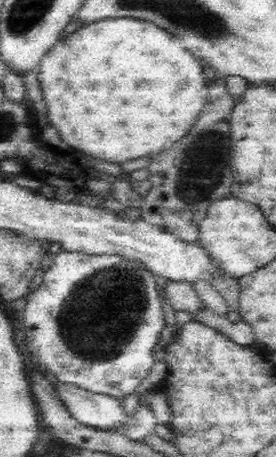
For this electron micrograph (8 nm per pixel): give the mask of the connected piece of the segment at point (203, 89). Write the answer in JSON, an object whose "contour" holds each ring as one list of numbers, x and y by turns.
{"contour":[[115,18,101,19,94,23,86,24,75,31,71,36,58,40,56,44,43,56,38,65,38,80,43,84,45,90,45,98,47,98,47,106,49,106,49,120,51,124,55,124,55,128,59,130,59,134,71,144,81,148,83,152,91,154,97,160,105,160,105,162,125,162,129,158,143,158,143,156,155,156,161,154,165,150,171,150,173,144,177,140,181,140,183,136,187,136,187,132,195,126,199,114,203,112,207,98,209,98,209,80,205,74,204,59,195,56,190,48,187,48,177,36,167,28,159,28,159,24,155,22,147,22,147,20,135,20,135,18]]}

